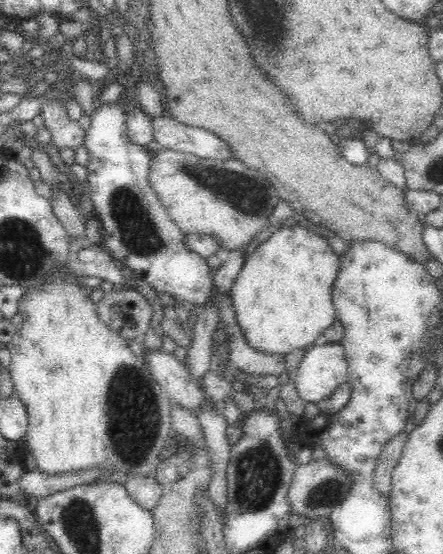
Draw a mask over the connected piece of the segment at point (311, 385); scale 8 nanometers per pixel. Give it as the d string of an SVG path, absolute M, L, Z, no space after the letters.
M320 341L306 350L291 380L304 401L317 404L347 381L348 362L341 342Z

